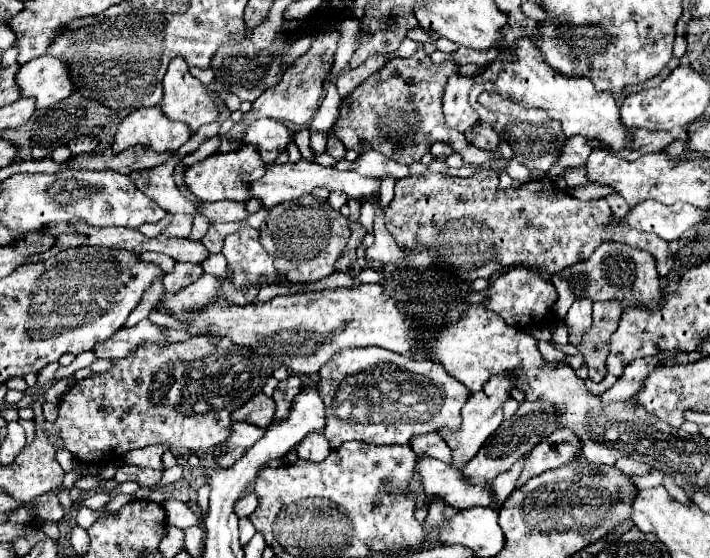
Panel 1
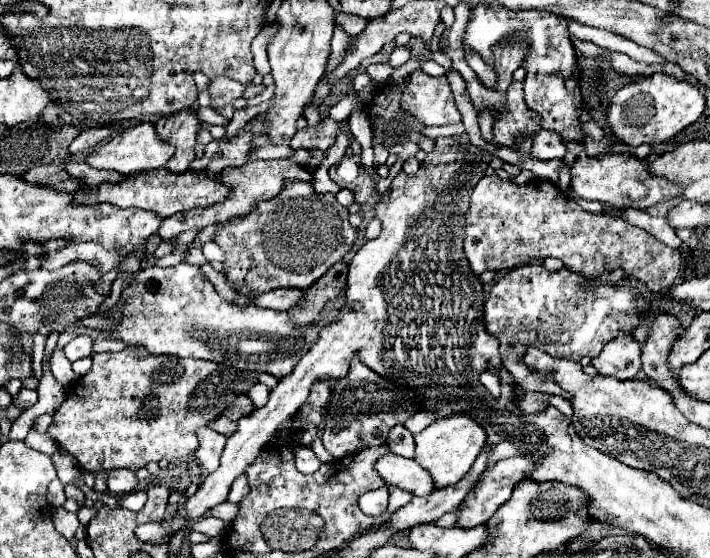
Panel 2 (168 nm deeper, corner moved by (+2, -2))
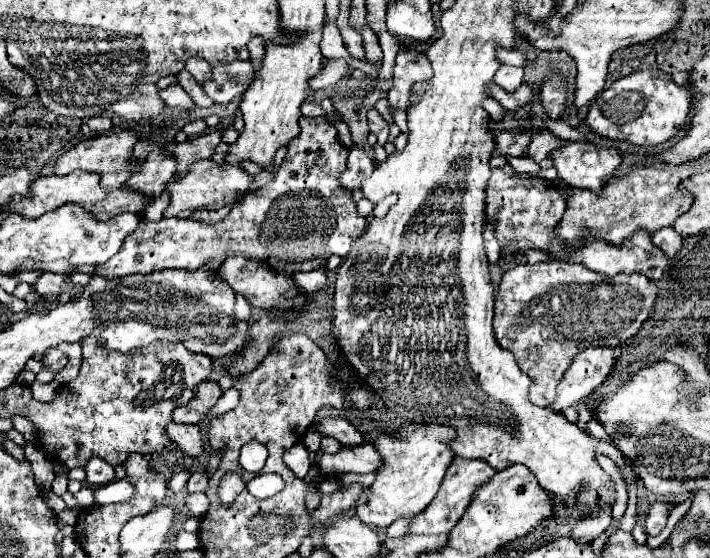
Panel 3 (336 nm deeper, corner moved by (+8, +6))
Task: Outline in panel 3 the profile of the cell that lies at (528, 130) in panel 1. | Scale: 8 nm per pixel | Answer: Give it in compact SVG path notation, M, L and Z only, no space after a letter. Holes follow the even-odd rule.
M502 66L500 72L496 72L496 84L502 86L504 90L508 90L508 92L514 92L522 84L522 76L524 76L522 68Z

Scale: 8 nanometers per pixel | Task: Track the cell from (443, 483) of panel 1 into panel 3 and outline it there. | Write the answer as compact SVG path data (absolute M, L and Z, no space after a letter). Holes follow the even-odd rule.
M372 444L342 446L336 454L322 454L318 468L324 474L344 474L344 472L376 472L380 468L380 454Z

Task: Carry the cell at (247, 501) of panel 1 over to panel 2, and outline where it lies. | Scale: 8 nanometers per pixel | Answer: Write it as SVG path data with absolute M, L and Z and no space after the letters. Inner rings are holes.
M222 502L222 504L218 504L214 510L210 510L210 514L214 514L216 518L222 518L222 520L226 520L226 522L232 522L234 516L238 514L238 504Z

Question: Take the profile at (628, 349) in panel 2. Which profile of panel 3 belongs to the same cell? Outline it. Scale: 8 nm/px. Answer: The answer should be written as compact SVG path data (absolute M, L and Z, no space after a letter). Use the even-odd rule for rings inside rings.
M586 348L576 354L572 366L564 372L556 388L556 400L548 408L552 412L562 412L586 398L610 374L616 360L614 354L614 348Z

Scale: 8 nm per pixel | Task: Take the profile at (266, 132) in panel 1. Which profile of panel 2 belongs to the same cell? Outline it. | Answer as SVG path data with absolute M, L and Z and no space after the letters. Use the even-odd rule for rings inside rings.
M244 130L238 136L234 136L230 142L222 144L218 156L206 168L208 174L218 176L224 168L246 164L248 162L248 154L252 150L252 140L254 140L254 134L250 130Z

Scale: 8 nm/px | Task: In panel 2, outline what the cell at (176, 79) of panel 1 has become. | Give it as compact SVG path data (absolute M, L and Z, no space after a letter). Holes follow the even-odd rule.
M186 108L182 112L174 112L156 122L156 132L162 140L176 146L176 154L168 160L166 168L170 172L186 172L194 156L196 134L202 128L202 120L198 118L194 108Z

